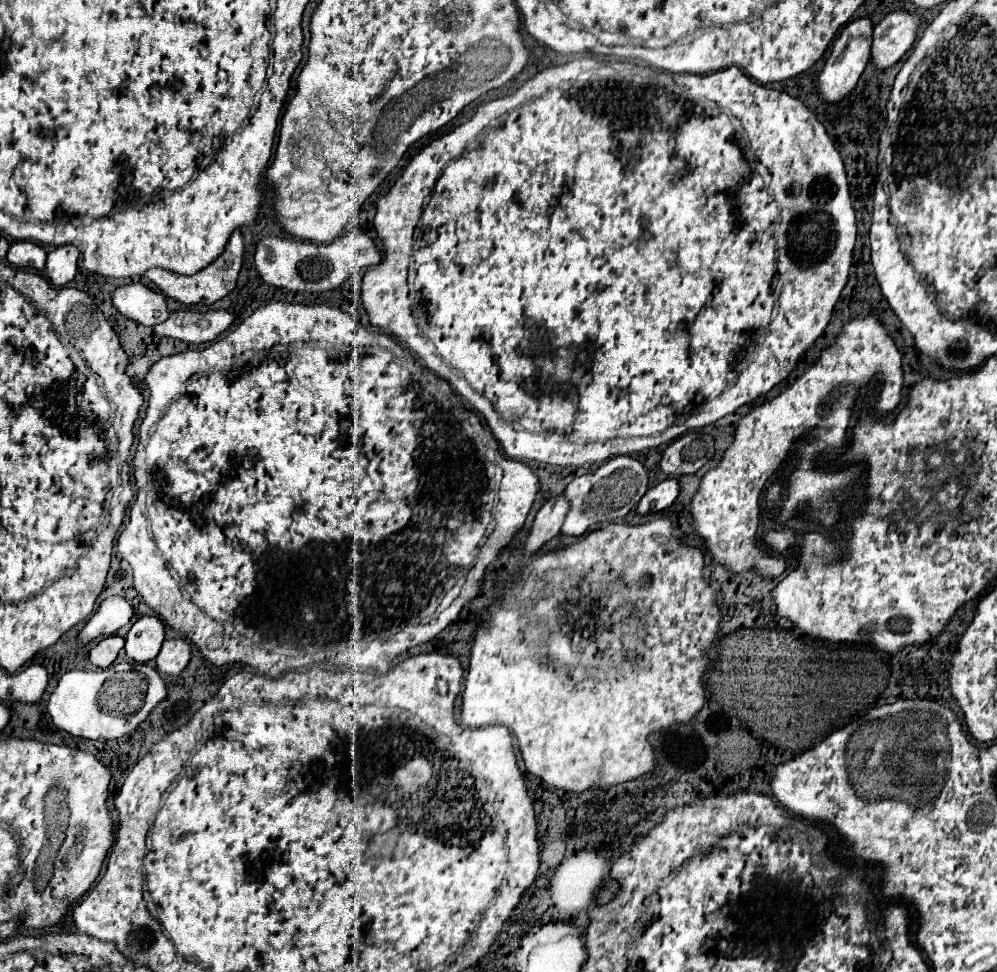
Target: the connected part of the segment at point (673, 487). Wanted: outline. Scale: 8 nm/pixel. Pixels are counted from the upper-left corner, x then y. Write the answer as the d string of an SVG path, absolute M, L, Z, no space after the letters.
M666 479L662 483L658 483L656 487L648 489L648 493L640 499L640 503L636 507L636 513L646 515L650 511L654 511L654 513L664 511L666 507L670 507L674 503L676 497L678 497L678 481Z

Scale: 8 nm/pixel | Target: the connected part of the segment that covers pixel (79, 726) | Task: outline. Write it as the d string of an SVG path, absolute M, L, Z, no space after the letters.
M126 661L106 669L64 673L48 699L48 713L60 731L90 741L106 741L130 735L162 699L166 699L166 685L158 671L148 663Z

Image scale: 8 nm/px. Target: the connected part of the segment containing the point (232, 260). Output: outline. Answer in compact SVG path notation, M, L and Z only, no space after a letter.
M234 231L226 249L224 249L224 253L214 263L210 263L206 269L198 271L196 275L184 277L184 275L166 271L166 269L148 269L144 273L144 277L150 279L166 297L170 297L178 303L184 303L184 305L212 305L218 299L226 297L236 287L238 273L242 269L242 255L244 255L244 239L242 239L240 231Z

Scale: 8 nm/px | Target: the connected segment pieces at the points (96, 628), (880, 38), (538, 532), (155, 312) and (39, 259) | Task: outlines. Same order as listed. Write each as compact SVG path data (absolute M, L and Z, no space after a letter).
M110 597L102 601L98 611L92 615L92 619L82 627L78 635L78 643L86 645L92 639L108 637L116 633L122 625L126 625L132 617L132 607L124 597Z
M910 11L888 13L876 27L870 49L870 59L878 71L894 67L916 39L920 17Z
M564 495L548 499L542 505L542 509L536 513L530 535L528 535L526 543L524 543L524 557L532 557L552 537L556 537L560 533L560 527L562 527L562 521L564 521L566 513L568 513L568 501L564 499Z
M130 283L116 289L112 295L112 303L124 317L146 327L154 327L168 319L164 297L142 283Z
M14 241L8 249L6 259L14 267L24 267L24 269L38 269L42 271L46 265L46 251L30 241Z

